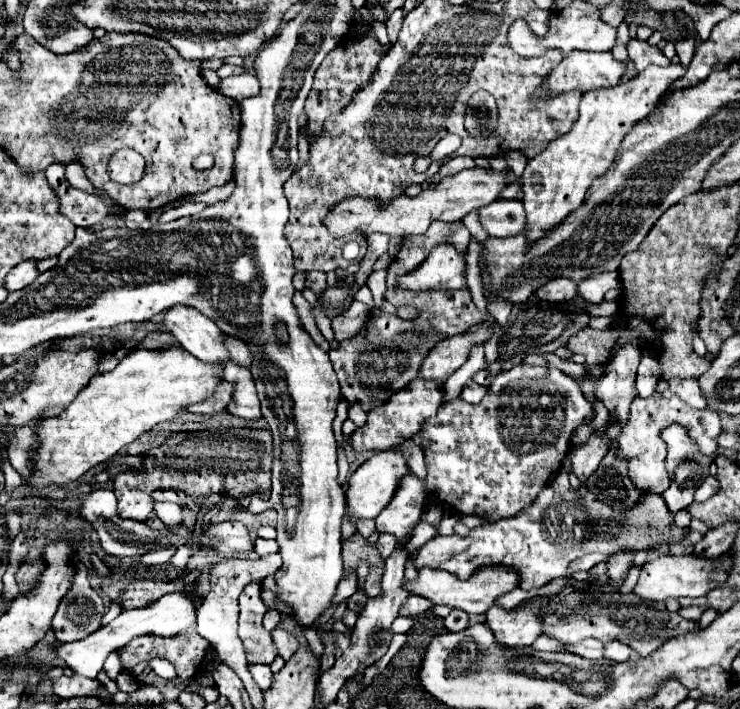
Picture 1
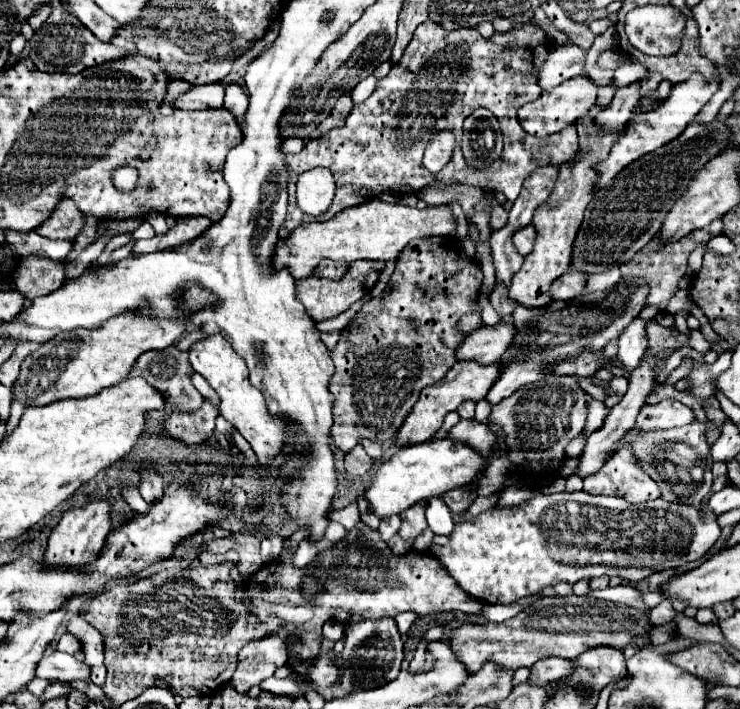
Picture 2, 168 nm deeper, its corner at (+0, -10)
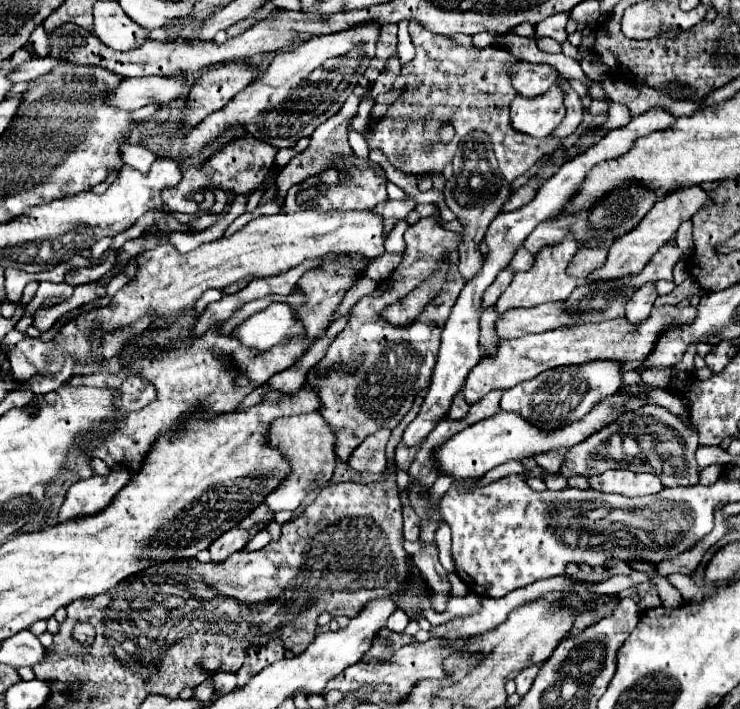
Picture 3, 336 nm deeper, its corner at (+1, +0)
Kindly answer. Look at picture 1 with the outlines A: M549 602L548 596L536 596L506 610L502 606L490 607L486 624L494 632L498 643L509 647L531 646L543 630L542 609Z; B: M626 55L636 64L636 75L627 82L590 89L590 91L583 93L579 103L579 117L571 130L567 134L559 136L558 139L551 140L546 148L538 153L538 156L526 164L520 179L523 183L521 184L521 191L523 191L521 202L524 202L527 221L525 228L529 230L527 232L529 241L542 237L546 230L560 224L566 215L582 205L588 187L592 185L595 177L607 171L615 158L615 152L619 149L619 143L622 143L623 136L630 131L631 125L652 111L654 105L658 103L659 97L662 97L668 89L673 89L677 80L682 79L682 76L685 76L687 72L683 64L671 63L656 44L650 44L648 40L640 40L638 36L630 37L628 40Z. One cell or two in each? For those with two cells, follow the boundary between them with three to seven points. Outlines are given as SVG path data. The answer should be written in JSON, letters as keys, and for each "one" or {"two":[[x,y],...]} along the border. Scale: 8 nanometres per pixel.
{"A":"one","B":{"two":[[671,63],[664,66],[651,64],[636,74]]}}

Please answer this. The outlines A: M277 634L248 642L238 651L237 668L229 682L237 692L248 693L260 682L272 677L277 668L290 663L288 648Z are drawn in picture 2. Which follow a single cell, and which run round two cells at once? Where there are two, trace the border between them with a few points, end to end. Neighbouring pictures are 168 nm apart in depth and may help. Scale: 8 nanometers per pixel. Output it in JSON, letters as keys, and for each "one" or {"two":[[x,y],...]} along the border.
{"A":"one"}

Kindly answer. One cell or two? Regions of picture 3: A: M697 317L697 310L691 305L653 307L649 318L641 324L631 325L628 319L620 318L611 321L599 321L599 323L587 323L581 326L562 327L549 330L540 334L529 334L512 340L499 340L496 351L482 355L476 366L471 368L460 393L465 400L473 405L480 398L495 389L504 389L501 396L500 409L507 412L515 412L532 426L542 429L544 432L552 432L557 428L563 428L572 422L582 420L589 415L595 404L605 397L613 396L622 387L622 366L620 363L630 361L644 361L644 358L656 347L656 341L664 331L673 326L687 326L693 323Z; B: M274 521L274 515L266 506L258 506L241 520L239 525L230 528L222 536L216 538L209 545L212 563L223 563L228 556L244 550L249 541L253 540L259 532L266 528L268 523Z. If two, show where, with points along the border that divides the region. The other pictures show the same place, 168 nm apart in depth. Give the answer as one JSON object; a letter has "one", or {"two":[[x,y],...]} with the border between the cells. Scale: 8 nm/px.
{"A":{"two":[[619,363],[616,360],[597,359],[585,363],[558,365],[504,389]]},"B":{"two":[[267,523],[257,522],[246,529],[238,525]]}}

